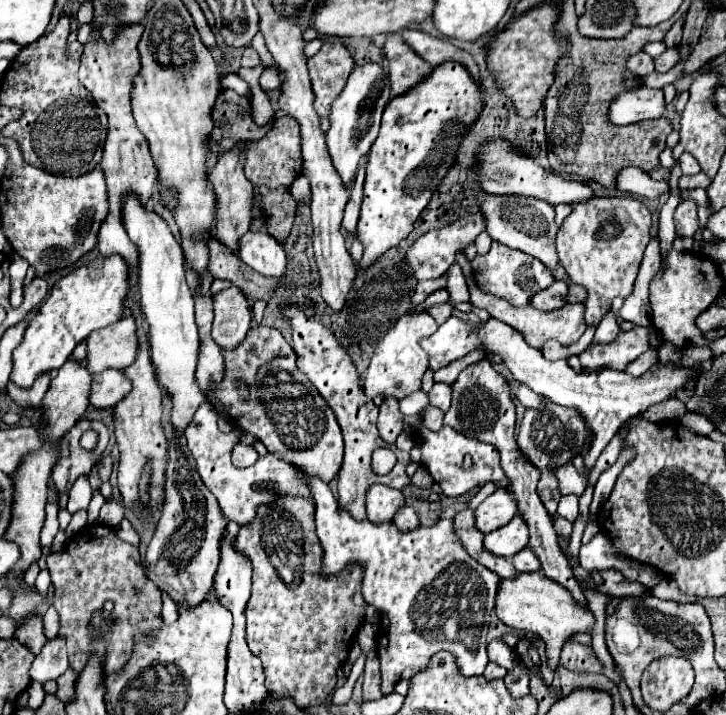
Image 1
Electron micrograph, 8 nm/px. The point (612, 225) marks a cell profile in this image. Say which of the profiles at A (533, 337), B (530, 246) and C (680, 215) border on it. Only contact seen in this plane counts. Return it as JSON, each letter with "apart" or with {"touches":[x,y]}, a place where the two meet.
{"A":{"touches":[584,315]},"B":{"touches":[556,244]},"C":"apart"}

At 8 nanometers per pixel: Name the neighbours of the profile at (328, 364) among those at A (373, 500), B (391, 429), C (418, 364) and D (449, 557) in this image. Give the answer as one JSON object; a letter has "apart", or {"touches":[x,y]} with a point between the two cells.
{"A":{"touches":[370,486]},"B":{"touches":[378,430]},"C":{"touches":[363,390]},"D":{"touches":[349,511]}}

